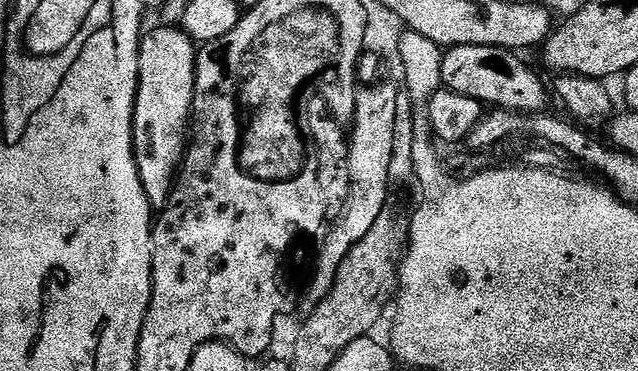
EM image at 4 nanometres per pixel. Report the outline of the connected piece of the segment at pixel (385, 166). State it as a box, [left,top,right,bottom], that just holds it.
[305,79,400,306]

